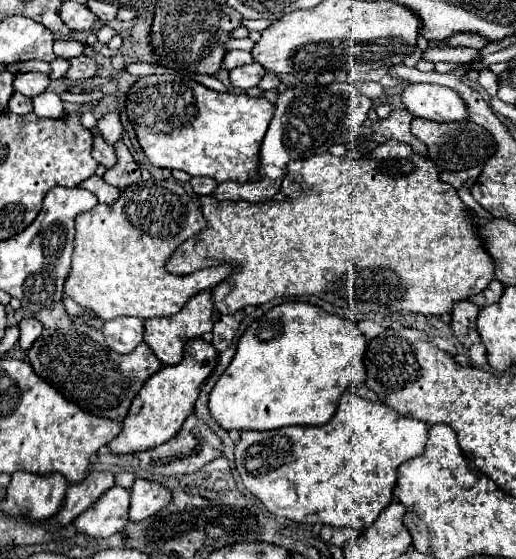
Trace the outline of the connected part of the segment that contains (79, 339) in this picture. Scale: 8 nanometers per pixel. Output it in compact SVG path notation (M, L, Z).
M59 303L39 311L35 317L43 321L45 329L27 351L27 361L41 379L45 379L63 397L87 413L123 421L133 397L143 387L145 379L161 369L159 359L153 355L147 343L137 345L129 355L119 355L105 345L103 333L99 329L73 325L67 313L59 311Z

